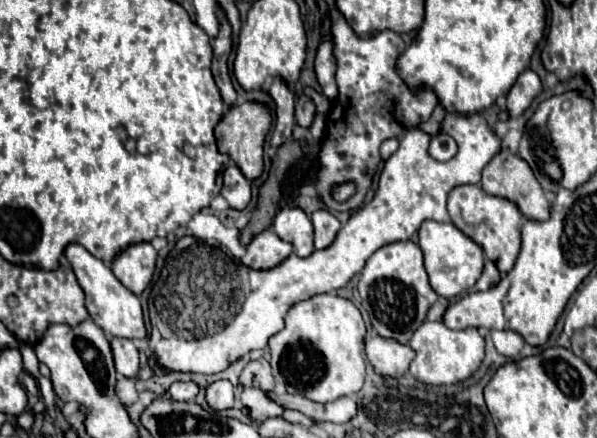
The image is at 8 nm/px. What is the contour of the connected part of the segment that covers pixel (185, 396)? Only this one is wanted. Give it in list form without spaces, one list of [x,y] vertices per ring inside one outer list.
[[[173,382],[169,388],[169,394],[177,402],[193,402],[199,392],[199,386],[193,382]]]

